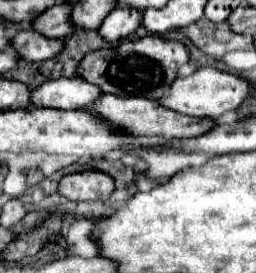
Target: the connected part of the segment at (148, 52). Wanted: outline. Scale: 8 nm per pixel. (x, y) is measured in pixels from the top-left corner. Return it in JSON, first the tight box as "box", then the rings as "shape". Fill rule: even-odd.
{"box":[76,36,188,100],"shape":[[[144,36],[138,40],[124,40],[116,48],[88,52],[88,56],[84,56],[84,60],[78,64],[76,74],[78,78],[96,84],[102,92],[114,96],[144,96],[158,100],[174,82],[182,62],[188,62],[188,52],[180,42],[172,42],[160,36]]]}

